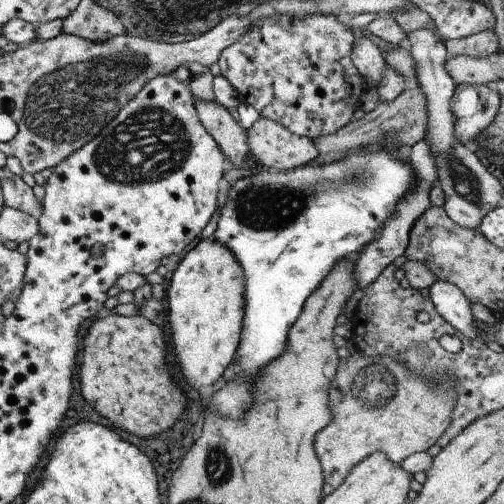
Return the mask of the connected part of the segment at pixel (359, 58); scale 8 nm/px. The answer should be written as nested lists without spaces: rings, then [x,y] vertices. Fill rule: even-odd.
[[[357,36],[356,44],[352,46],[352,62],[366,82],[373,82],[375,87],[380,84],[387,62],[370,38]]]

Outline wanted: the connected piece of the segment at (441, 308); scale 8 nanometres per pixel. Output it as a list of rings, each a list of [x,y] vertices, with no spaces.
[[[438,279],[429,291],[430,300],[448,324],[452,324],[466,338],[478,339],[471,302],[462,290],[450,282]]]

